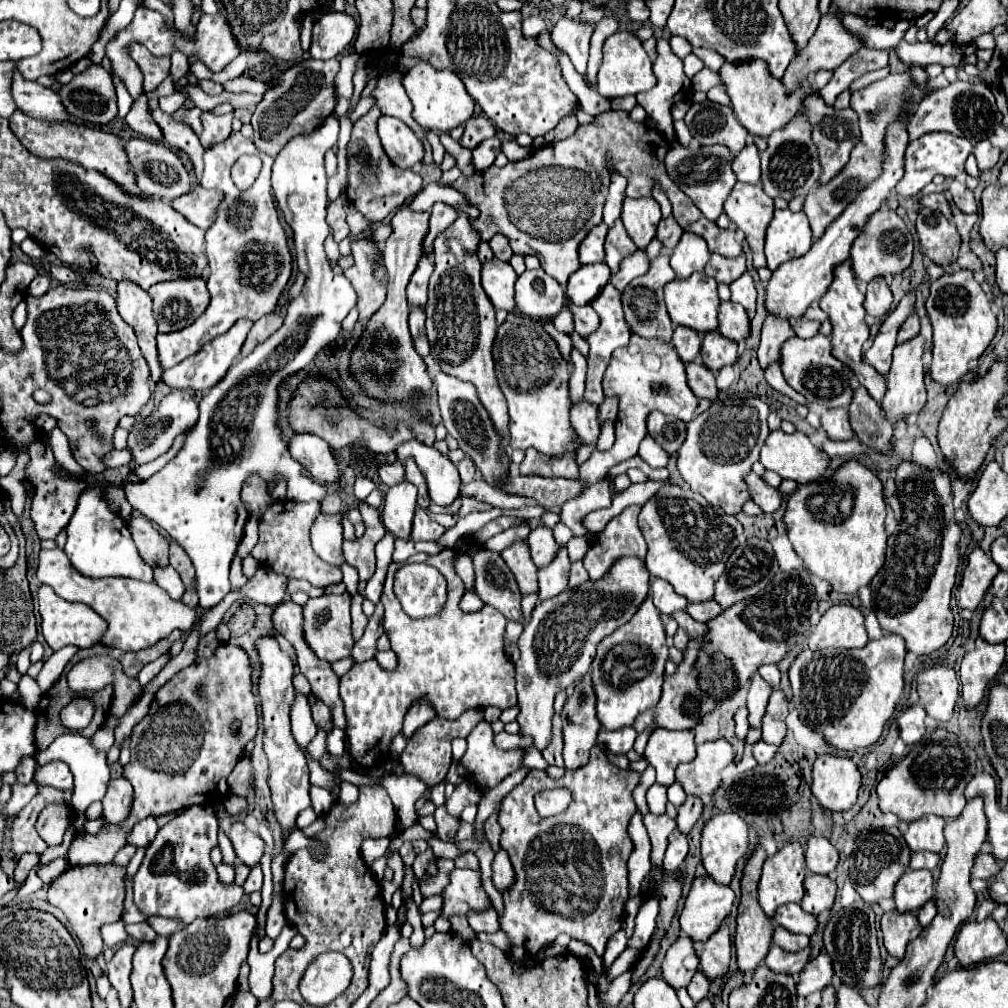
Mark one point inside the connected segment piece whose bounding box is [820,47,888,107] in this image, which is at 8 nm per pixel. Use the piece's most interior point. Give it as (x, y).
(865, 60)

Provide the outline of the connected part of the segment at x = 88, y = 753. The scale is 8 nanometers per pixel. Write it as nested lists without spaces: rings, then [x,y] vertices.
[[[64,733],[64,735],[56,737],[56,741],[46,751],[38,753],[38,765],[44,765],[52,759],[64,761],[74,775],[74,795],[72,795],[70,807],[76,813],[84,813],[90,803],[102,801],[102,797],[106,793],[106,785],[110,781],[110,767],[108,767],[108,761],[106,761],[106,751],[96,749],[92,745],[92,739],[88,739],[80,733]]]

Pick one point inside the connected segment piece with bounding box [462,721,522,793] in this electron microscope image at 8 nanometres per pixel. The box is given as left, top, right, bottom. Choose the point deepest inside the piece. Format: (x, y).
(484, 760)

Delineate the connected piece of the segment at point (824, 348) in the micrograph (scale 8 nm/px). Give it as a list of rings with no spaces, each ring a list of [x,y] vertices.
[[[818,333],[810,339],[800,339],[796,335],[790,337],[780,351],[780,369],[788,385],[802,393],[810,403],[818,403],[826,409],[850,405],[852,389],[848,385],[848,377],[844,375],[844,365],[830,355],[830,339],[826,335]]]

